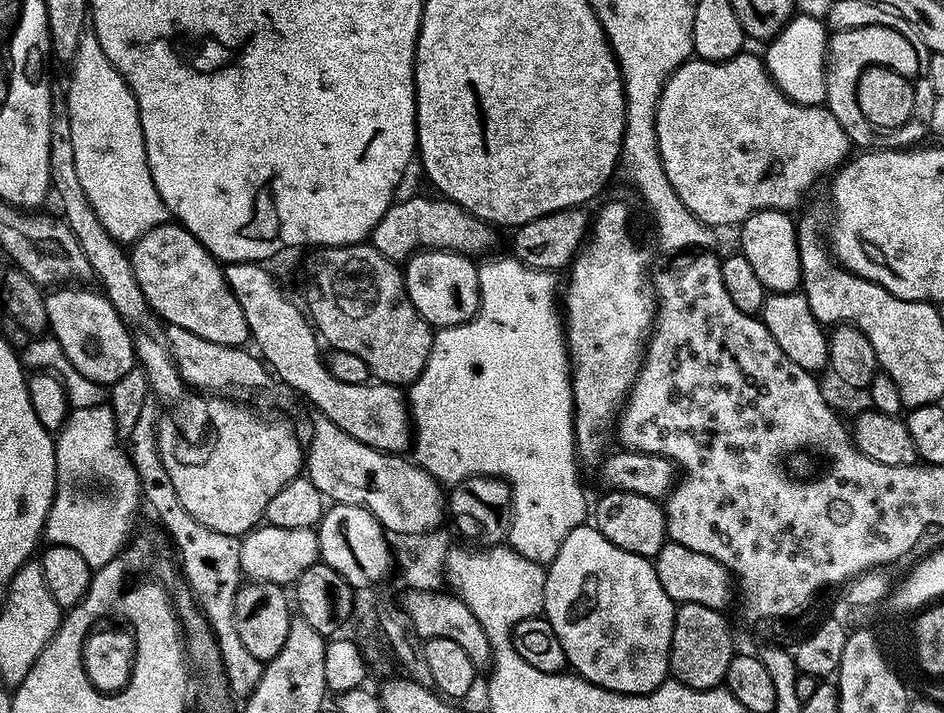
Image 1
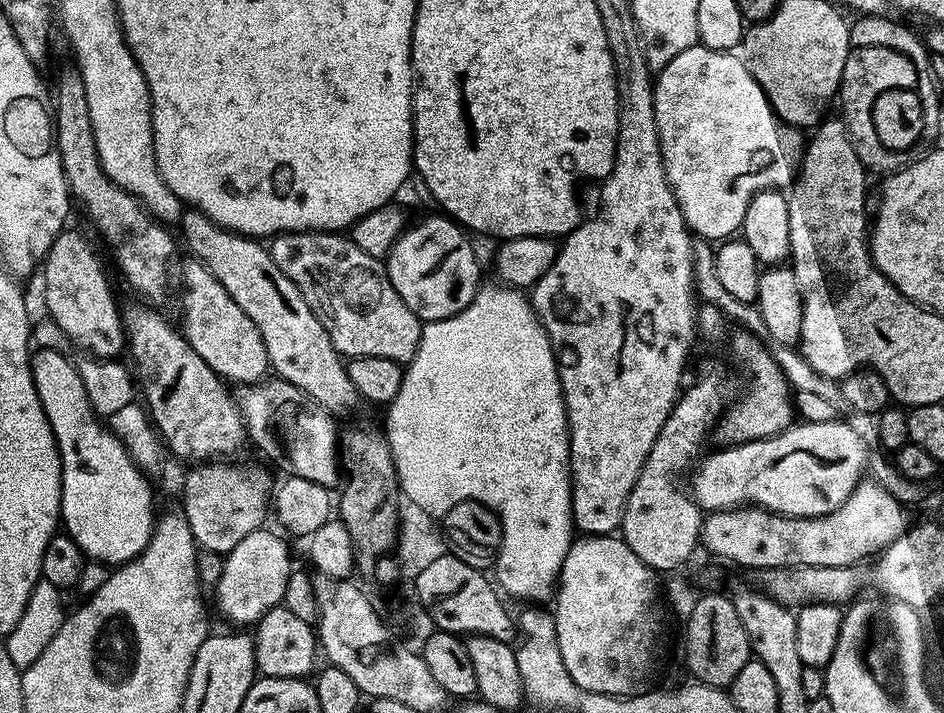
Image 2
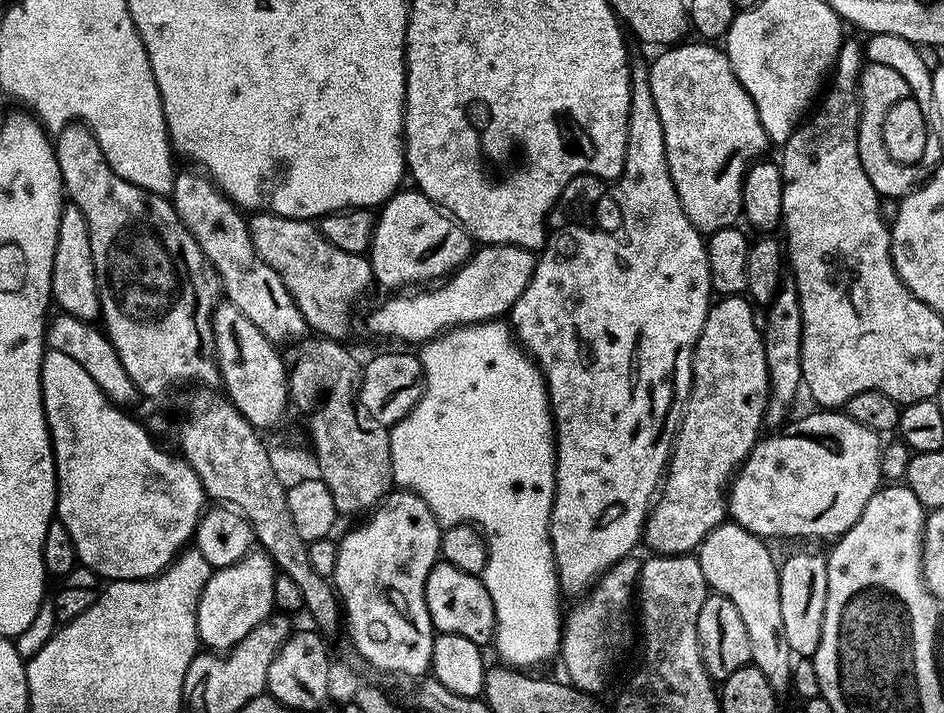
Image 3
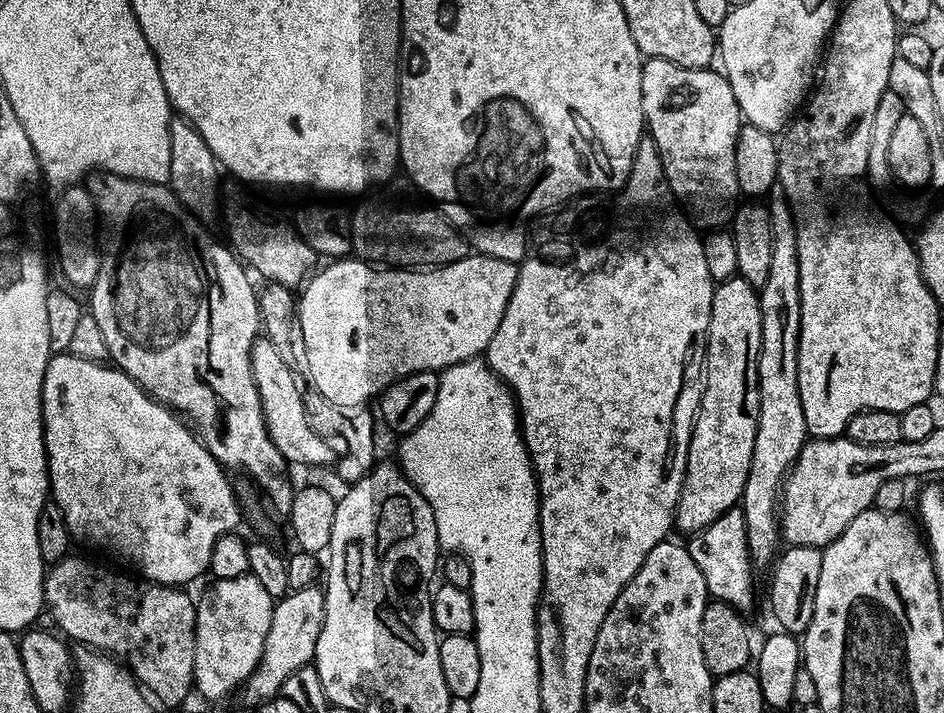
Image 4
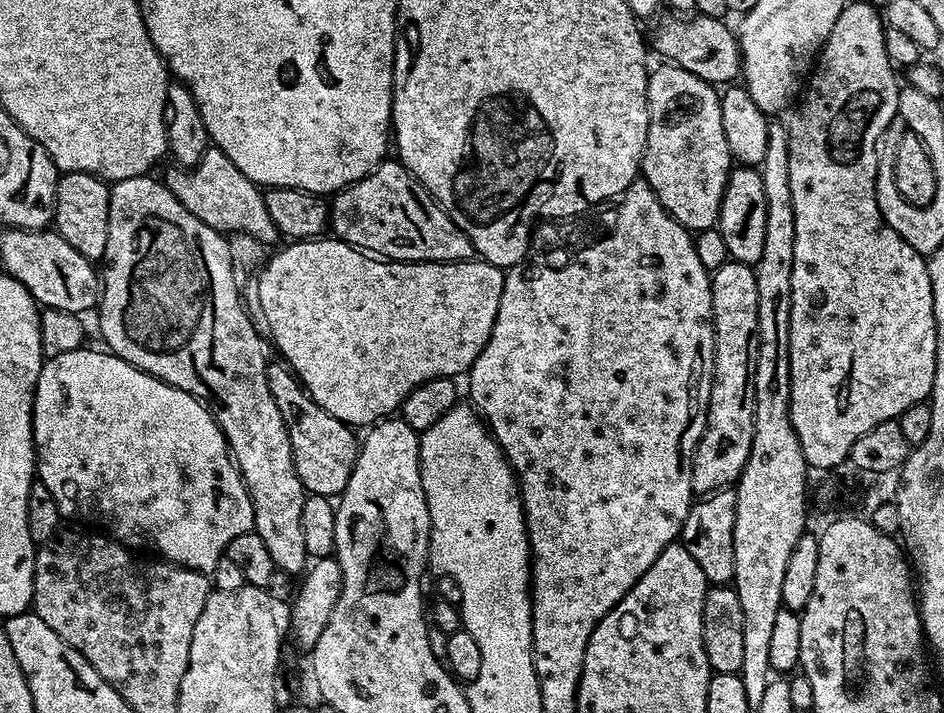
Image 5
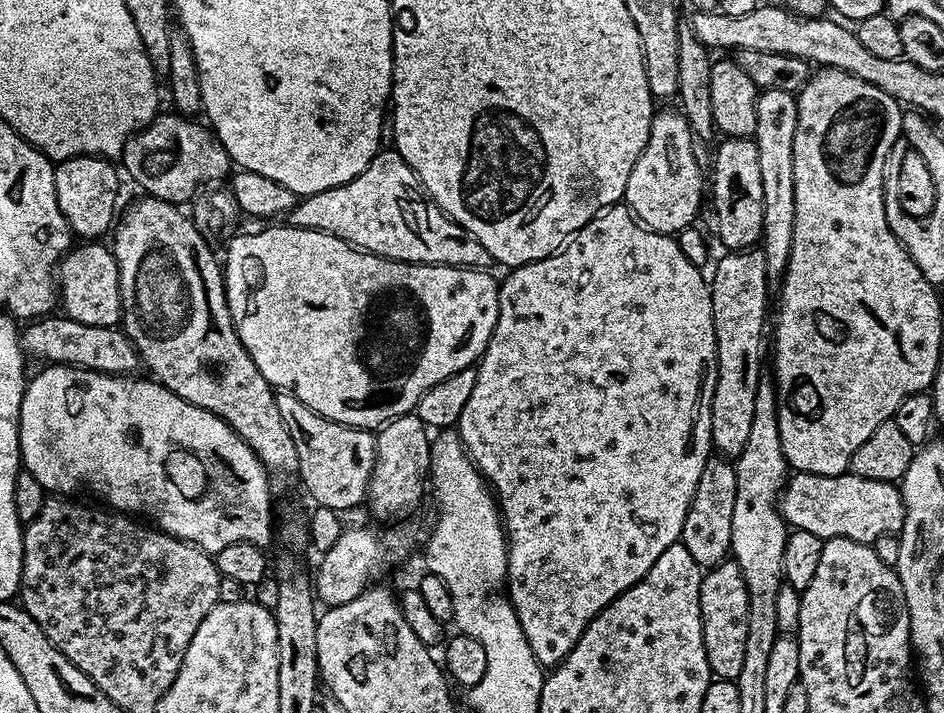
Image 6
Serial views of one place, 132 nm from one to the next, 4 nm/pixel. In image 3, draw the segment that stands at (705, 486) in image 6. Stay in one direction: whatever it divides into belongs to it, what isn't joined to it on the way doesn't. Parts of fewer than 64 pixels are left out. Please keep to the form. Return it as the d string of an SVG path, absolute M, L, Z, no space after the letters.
M721 522L710 534L706 534L694 555L709 589L715 595L730 598L746 626L750 638L752 664L770 682L777 693L789 691L792 683L794 654L790 642L786 642L786 629L782 626L782 596L780 594L780 570L778 560L772 557L765 541L750 530L731 522Z

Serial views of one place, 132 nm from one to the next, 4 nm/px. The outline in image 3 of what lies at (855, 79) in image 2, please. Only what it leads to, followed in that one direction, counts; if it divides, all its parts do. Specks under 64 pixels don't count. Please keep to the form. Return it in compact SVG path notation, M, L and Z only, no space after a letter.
M868 62L860 72L858 83L860 85L858 162L862 162L862 170L866 170L866 178L870 178L870 186L874 186L877 196L885 201L896 202L907 196L922 180L921 169L915 164L904 164L892 156L890 150L886 150L886 142L882 138L882 126L886 122L886 114L890 114L890 106L894 106L894 102L909 99L906 78L902 78L902 74L898 74L898 70L893 70L890 66Z

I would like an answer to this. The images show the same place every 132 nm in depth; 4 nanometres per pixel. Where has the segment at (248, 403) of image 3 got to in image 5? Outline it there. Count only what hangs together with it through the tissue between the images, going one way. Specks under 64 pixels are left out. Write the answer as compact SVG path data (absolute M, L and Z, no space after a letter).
M272 362L268 365L267 373L270 394L274 394L274 406L278 406L278 414L282 414L282 422L290 438L294 466L298 470L298 478L304 484L305 493L339 497L355 466L358 436L352 433L355 431L349 425L322 411L312 401L291 368L280 362Z

